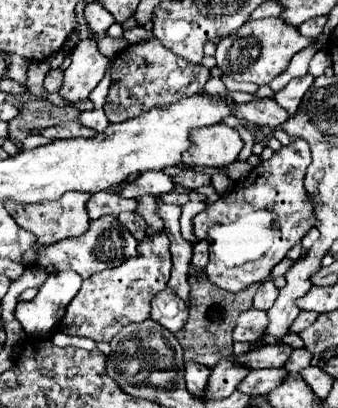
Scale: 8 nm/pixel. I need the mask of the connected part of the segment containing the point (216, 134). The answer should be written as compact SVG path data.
M224 123L214 127L200 127L194 131L194 135L190 135L190 139L194 139L194 143L182 155L182 163L188 167L226 167L236 161L244 145L240 135Z

